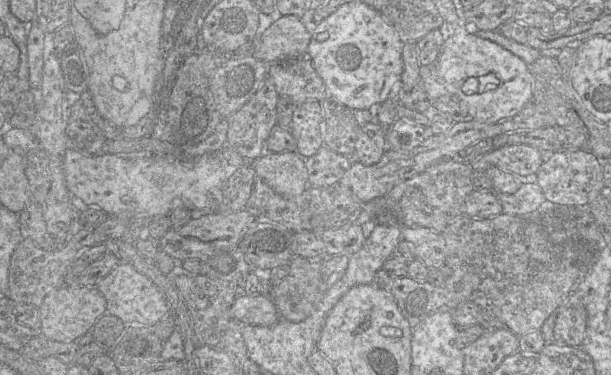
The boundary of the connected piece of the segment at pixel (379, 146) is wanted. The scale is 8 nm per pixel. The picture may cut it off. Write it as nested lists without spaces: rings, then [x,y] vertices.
[[[376,120],[361,127],[356,141],[356,152],[359,162],[371,166],[381,160],[388,146],[386,129]]]

